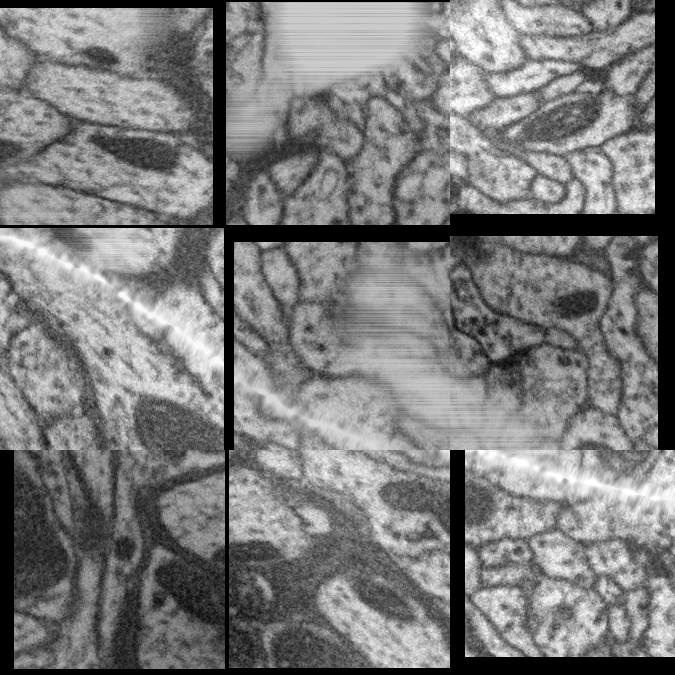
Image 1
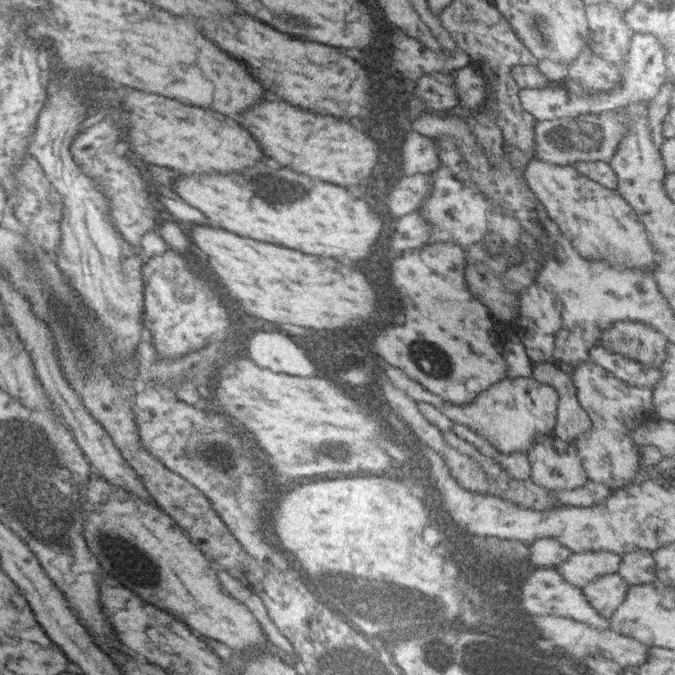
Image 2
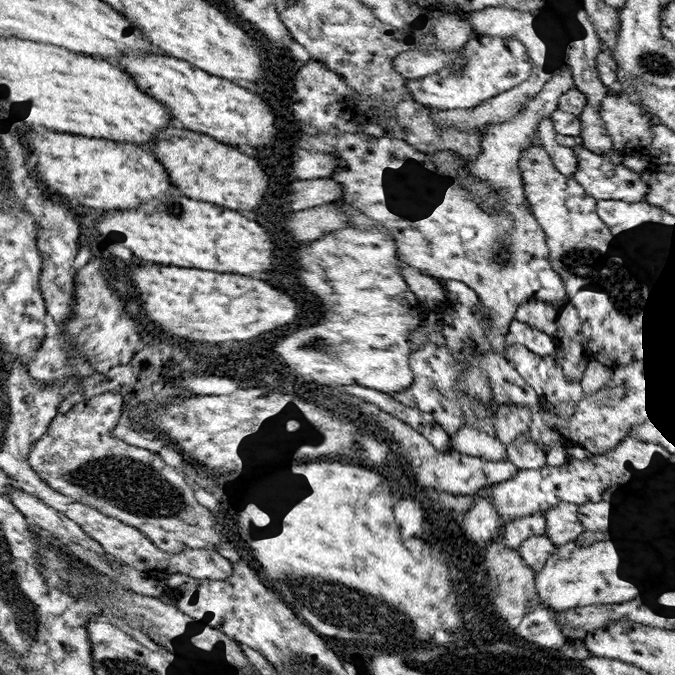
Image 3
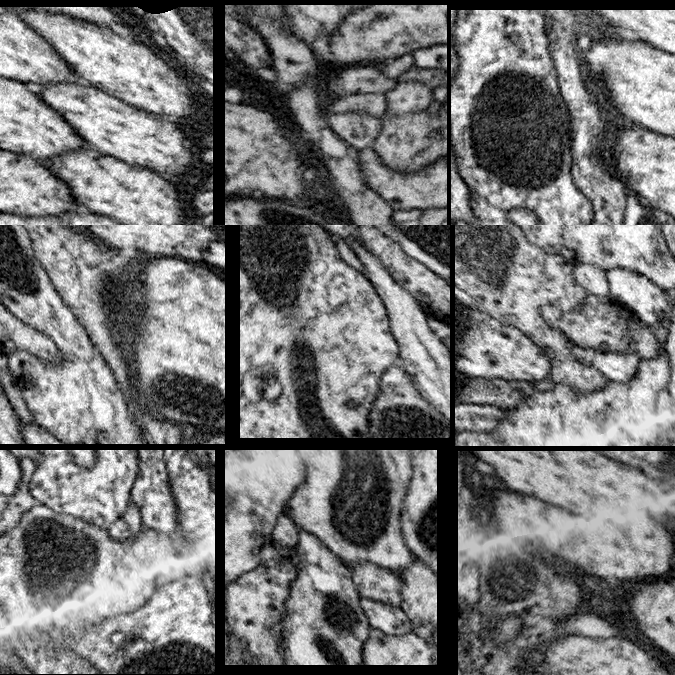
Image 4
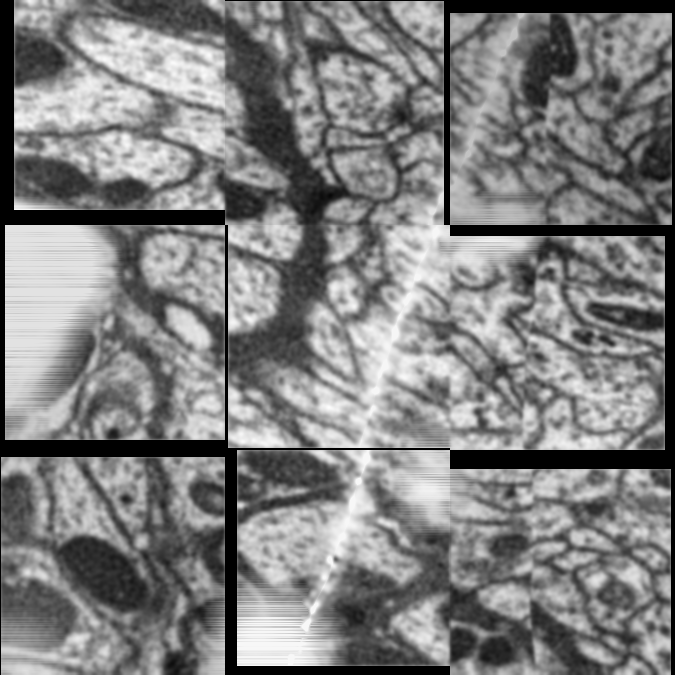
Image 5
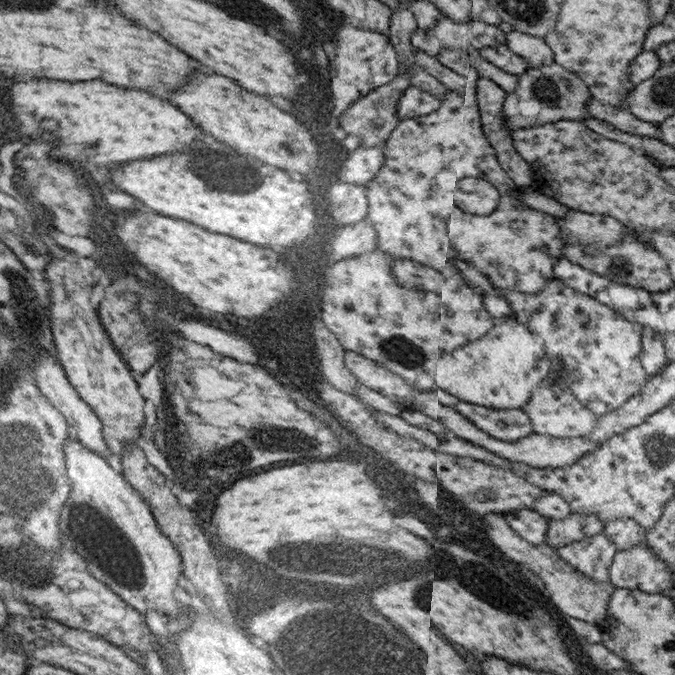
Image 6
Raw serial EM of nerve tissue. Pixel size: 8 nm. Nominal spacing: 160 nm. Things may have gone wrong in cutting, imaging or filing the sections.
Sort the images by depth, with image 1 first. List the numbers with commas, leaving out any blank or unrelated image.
1, 5, 6, 2, 3, 4

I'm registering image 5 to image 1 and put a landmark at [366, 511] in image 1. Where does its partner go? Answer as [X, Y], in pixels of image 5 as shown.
[420, 523]

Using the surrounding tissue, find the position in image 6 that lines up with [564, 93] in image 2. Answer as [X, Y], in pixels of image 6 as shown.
[547, 41]

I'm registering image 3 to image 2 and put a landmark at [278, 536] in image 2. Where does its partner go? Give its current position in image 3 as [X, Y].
[186, 538]

